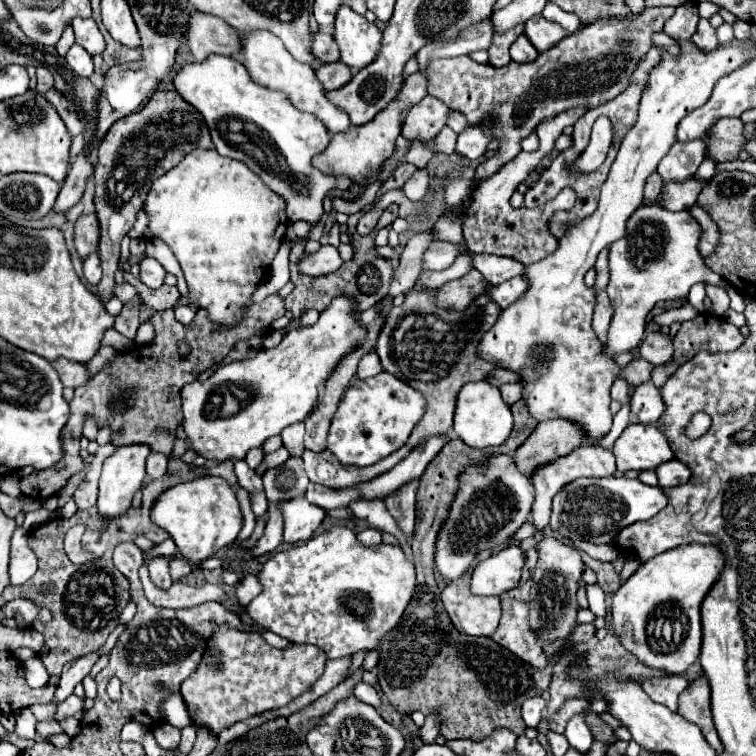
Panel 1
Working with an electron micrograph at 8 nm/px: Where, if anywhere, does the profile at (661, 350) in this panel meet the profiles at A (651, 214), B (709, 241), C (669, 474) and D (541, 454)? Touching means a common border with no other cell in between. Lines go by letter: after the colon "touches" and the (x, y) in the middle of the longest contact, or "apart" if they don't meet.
A: touches (641, 340)
B: apart
C: apart
D: apart

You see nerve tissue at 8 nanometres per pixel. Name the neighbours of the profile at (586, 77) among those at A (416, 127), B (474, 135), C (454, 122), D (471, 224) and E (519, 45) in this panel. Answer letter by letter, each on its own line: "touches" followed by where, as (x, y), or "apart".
A: touches (440, 100)
B: touches (484, 124)
C: touches (462, 114)
D: touches (560, 113)
E: touches (525, 63)

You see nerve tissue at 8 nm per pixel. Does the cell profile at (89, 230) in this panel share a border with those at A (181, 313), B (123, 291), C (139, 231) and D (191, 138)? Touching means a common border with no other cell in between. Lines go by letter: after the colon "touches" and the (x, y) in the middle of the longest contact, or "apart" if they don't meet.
A: apart
B: apart
C: apart
D: touches (99, 231)

